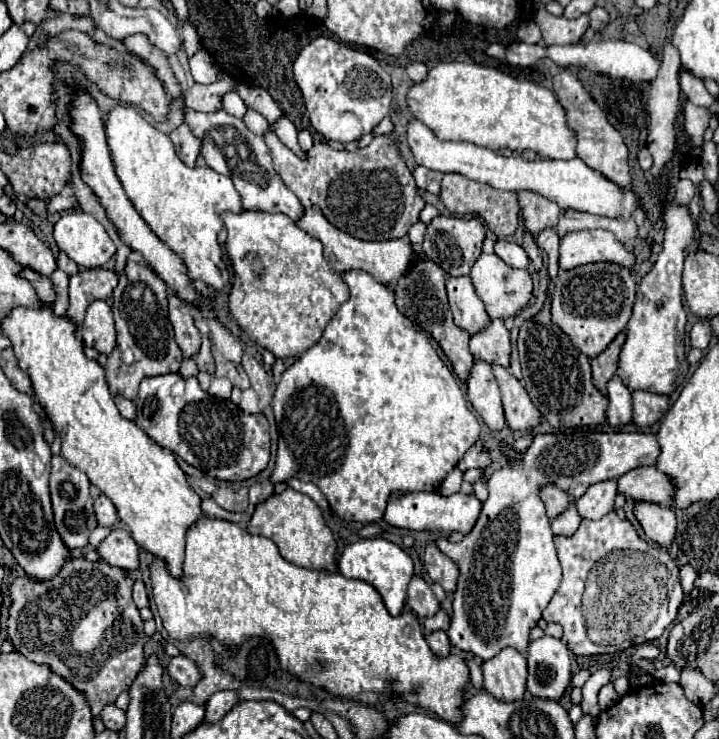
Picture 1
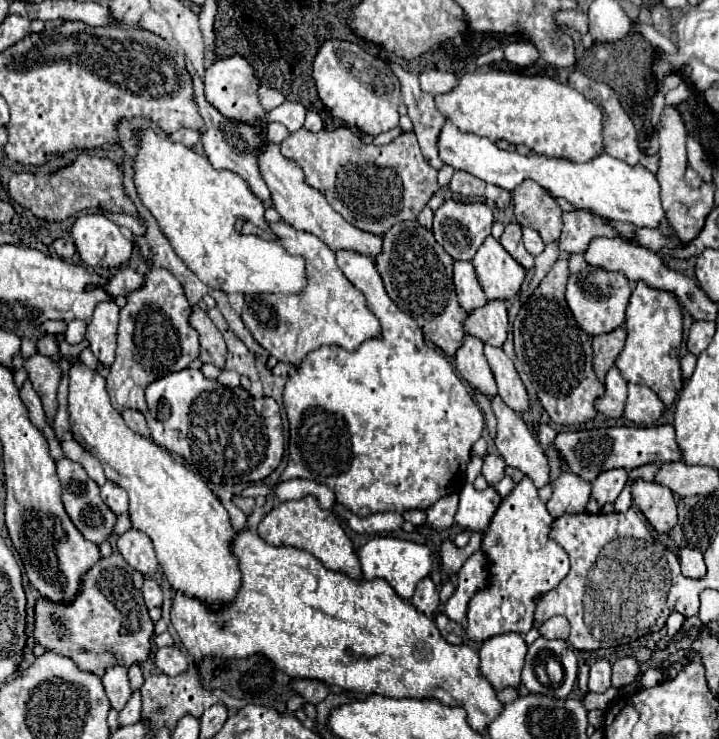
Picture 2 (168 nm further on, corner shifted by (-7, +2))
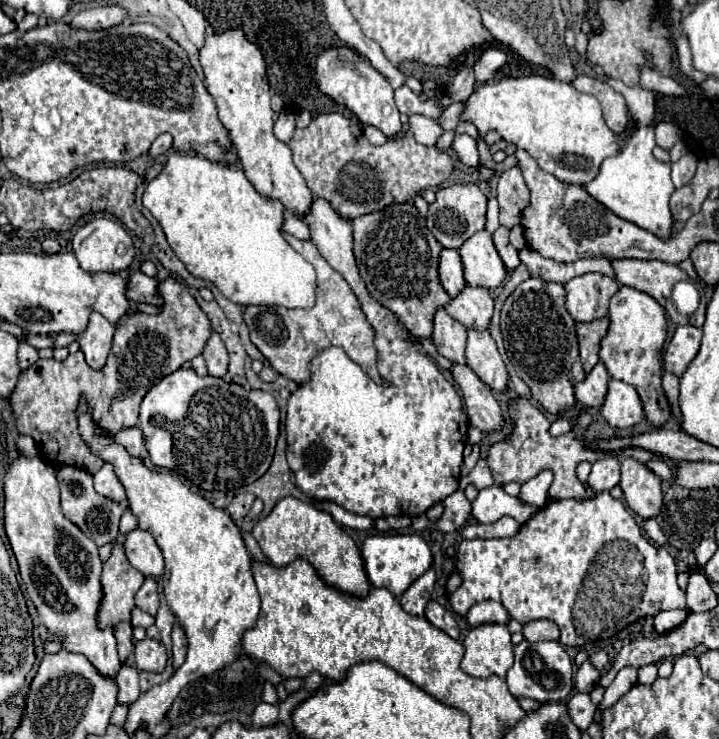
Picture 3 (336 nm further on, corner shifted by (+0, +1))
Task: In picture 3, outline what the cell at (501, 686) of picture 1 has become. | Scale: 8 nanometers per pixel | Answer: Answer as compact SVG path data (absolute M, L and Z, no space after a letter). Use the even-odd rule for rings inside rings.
M483 624L479 628L471 628L463 646L465 646L465 658L461 662L461 668L475 678L489 678L493 674L499 678L505 678L507 670L513 664L513 644L511 644L511 634L507 626Z

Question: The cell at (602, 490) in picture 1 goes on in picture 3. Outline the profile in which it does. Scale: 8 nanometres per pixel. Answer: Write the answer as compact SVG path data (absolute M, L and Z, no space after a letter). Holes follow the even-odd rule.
M615 456L597 460L591 468L587 484L593 492L605 492L619 484L619 460Z

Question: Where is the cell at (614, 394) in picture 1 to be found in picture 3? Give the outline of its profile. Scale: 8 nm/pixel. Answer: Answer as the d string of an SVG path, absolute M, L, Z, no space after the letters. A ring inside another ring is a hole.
M599 362L591 370L591 374L587 374L587 378L575 386L575 398L581 404L599 410L605 402L605 396L609 390L609 380L611 380L611 376L609 376L607 368L603 366L603 362Z

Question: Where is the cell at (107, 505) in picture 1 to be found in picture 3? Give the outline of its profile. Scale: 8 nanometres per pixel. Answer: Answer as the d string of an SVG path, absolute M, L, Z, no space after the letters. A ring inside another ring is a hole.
M103 464L103 468L93 474L93 480L95 480L95 490L101 496L105 496L113 502L125 502L125 490L123 490L119 478L115 476L111 464Z

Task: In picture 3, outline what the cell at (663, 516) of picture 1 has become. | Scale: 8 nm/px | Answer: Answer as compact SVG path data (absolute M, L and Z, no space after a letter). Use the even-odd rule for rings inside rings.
M625 458L621 462L619 486L623 488L629 508L643 520L655 518L661 512L663 506L661 482L649 468L645 468L645 464L633 458Z

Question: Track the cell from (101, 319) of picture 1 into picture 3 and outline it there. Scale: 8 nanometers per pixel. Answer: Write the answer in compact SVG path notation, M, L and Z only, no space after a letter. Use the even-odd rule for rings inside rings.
M99 312L91 314L87 330L83 334L79 334L79 338L77 338L77 342L85 354L85 360L91 368L105 366L113 332L115 332L115 326L111 322L107 322Z

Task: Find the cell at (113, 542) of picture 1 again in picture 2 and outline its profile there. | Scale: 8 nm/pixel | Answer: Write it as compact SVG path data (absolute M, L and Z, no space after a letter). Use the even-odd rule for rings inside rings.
M130 529L120 535L118 551L126 559L126 563L142 575L154 575L160 571L160 563L156 559L150 537L138 529Z

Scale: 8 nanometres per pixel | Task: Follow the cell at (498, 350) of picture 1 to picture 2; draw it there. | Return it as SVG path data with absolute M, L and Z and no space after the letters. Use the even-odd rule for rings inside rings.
M494 299L474 309L464 319L464 329L466 333L478 337L484 343L502 347L502 343L506 341L506 333L508 333L508 315L506 315L504 301Z

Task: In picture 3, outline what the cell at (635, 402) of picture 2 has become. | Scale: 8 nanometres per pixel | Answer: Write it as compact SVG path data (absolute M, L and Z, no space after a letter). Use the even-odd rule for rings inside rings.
M613 378L609 382L609 392L601 408L601 414L615 428L631 428L645 418L637 390L631 384Z

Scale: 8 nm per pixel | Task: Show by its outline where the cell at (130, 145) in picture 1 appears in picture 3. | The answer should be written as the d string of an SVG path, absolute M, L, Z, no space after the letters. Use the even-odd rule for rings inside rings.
M171 150L167 162L157 178L153 178L143 192L143 206L161 224L171 250L185 268L201 280L213 282L219 292L235 304L265 304L285 308L309 308L315 304L315 268L293 250L281 232L283 206L261 196L245 178L241 168L223 166L203 156L191 156Z

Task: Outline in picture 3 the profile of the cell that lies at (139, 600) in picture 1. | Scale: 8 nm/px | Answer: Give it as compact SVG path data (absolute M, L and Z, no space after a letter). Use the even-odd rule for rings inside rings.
M145 578L143 586L139 588L137 596L135 596L135 606L149 612L149 614L157 614L159 608L159 594L157 594L157 582L153 578Z

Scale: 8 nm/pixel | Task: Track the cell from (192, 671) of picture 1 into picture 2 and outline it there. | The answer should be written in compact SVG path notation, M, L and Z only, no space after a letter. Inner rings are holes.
M160 647L154 653L154 665L156 669L160 669L166 675L178 675L182 671L186 671L188 661L186 655L178 649L178 647Z

